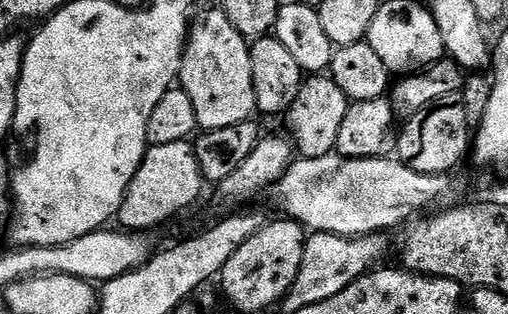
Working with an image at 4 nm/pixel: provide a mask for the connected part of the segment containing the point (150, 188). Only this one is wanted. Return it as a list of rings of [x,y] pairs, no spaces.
[[[190,141],[150,145],[144,159],[124,195],[124,203],[116,218],[117,224],[126,231],[151,231],[157,225],[182,213],[202,193],[204,178],[200,163]]]

